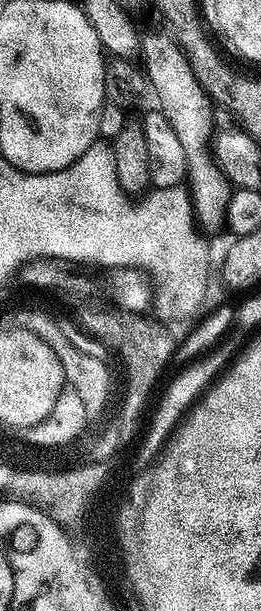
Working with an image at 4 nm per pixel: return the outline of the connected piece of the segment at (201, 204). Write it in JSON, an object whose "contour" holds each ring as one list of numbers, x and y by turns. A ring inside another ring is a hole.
{"contour":[[144,35,141,40,142,60,147,67,147,80,151,83,156,98,159,99,158,111,163,112,165,118,169,118,169,126,173,126,173,131,176,132,177,139,181,141,181,147,185,150,185,188,191,200,194,223,207,232,222,229,227,219,227,203,233,185,216,164,213,155,213,133,216,131,213,101,206,90,198,84,189,62,170,35]]}

